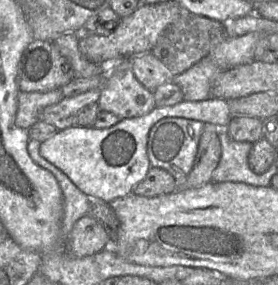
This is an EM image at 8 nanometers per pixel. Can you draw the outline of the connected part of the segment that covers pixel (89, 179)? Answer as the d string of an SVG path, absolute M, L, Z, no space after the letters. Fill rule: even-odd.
M155 107L154 110L140 117L127 118L115 125L96 129L93 126L80 127L74 125L40 144L40 155L61 170L84 194L89 198L99 198L105 202L112 202L132 193L133 188L141 182L151 165L147 154L147 141L151 127L162 118L169 117L168 107Z

